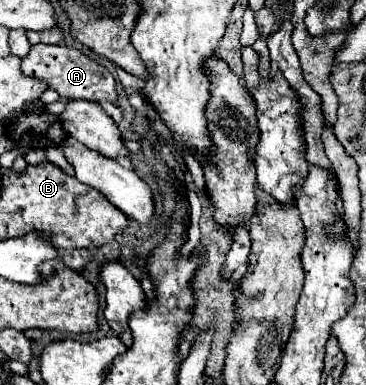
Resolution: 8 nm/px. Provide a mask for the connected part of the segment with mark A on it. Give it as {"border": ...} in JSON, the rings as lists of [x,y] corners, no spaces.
{"border":[[[33,45],[29,55],[21,59],[21,71],[29,77],[45,79],[51,89],[55,89],[61,97],[65,99],[85,99],[93,103],[117,103],[117,89],[115,89],[115,79],[111,71],[101,65],[99,61],[83,55],[77,49],[71,49],[67,45]]]}

